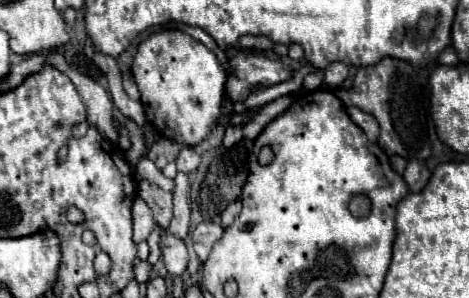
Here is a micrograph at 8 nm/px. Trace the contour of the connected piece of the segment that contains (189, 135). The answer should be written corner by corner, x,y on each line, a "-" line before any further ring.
178,29
154,33
138,45
132,75
138,83
148,121
164,137
186,145
206,139
220,115
226,85
226,73
208,47

